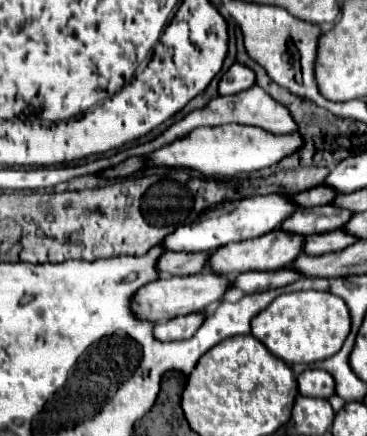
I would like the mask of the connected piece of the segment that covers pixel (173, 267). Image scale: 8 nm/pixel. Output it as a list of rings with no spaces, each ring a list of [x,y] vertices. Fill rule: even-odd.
[[[167,251],[157,261],[159,277],[203,273],[207,269],[207,255],[209,253],[173,253],[173,251]]]

